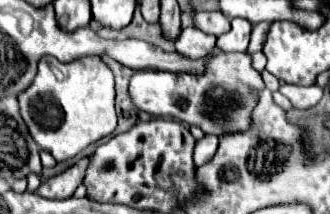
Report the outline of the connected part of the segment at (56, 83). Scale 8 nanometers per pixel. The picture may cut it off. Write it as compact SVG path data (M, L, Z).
M45 56L39 62L35 80L17 96L17 102L29 134L37 146L53 154L57 162L77 156L89 144L109 136L117 126L113 72L99 56L77 58L69 64L61 64L53 56Z

